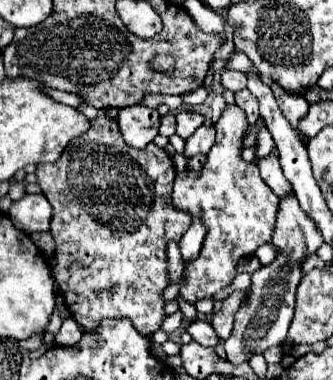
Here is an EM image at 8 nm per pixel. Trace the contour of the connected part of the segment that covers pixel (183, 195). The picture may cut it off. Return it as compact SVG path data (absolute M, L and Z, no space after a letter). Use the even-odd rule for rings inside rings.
M226 104L214 128L216 142L208 152L208 160L202 172L178 174L172 194L176 208L192 216L200 216L206 226L206 240L200 258L186 264L186 284L180 288L180 296L190 304L210 298L218 290L230 286L236 278L238 260L254 254L258 246L270 242L280 204L280 198L262 182L256 162L244 162L240 158L242 138L248 128L248 120L242 108L236 104Z

